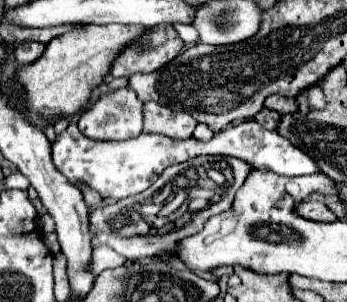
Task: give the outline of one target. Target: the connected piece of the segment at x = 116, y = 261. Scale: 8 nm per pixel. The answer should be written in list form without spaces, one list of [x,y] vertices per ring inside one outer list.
[[[98,245],[98,247],[94,247],[94,255],[92,255],[92,273],[100,273],[102,269],[110,269],[110,267],[118,267],[118,265],[122,265],[126,259],[122,257],[122,255],[118,255],[118,253],[114,253],[110,247],[106,247],[106,245]]]

